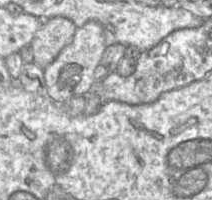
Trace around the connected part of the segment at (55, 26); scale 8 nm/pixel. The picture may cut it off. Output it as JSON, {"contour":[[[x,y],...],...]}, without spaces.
{"contour":[[[64,17],[44,20],[31,41],[34,63],[44,70],[72,42],[76,29],[76,25]]]}

